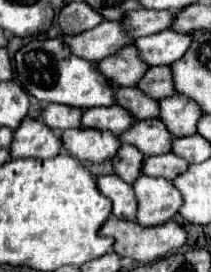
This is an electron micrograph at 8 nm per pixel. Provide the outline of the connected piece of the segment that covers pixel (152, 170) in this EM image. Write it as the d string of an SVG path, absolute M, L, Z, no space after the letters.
M173 152L163 156L149 156L143 164L143 174L147 176L163 176L167 180L177 178L177 174L183 174L189 168L185 158L177 158Z

